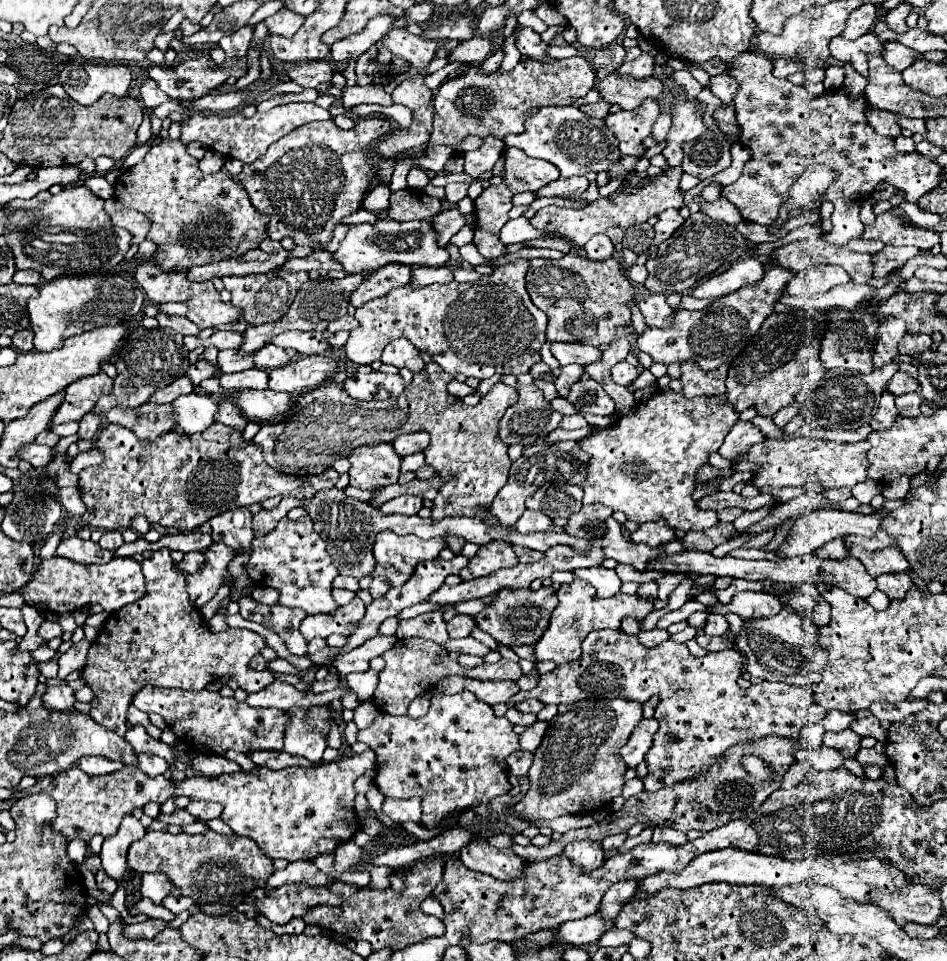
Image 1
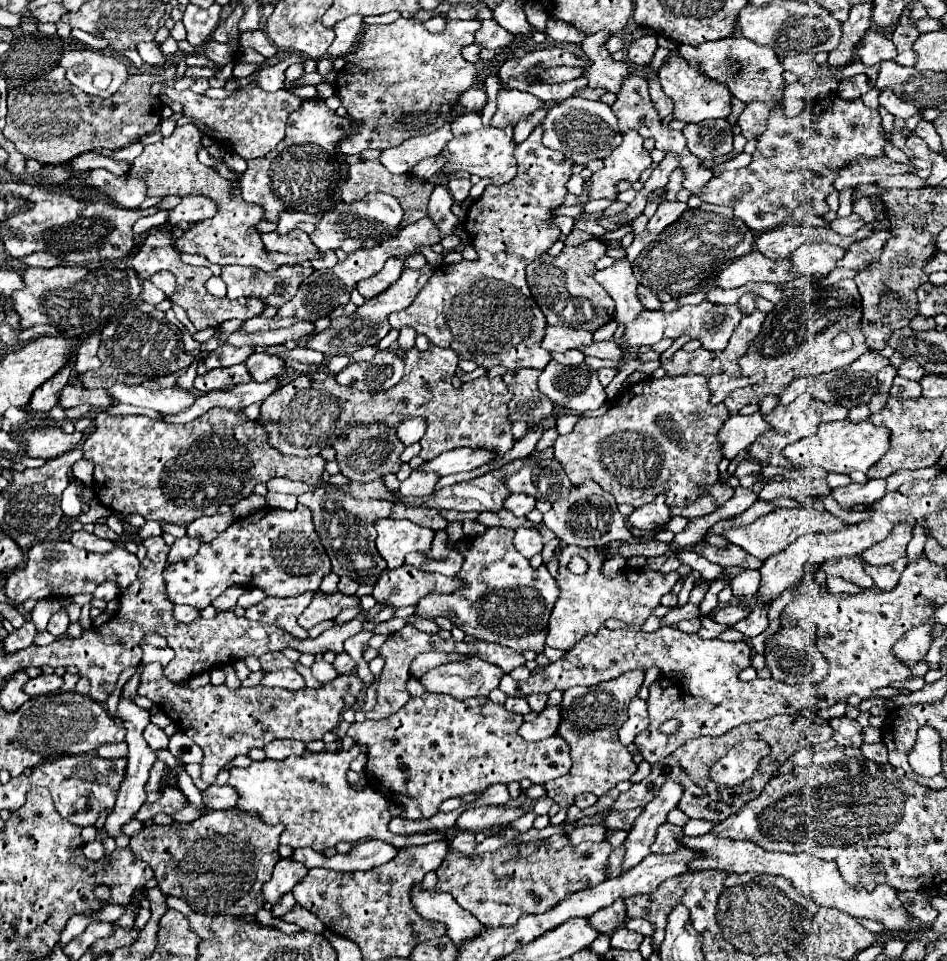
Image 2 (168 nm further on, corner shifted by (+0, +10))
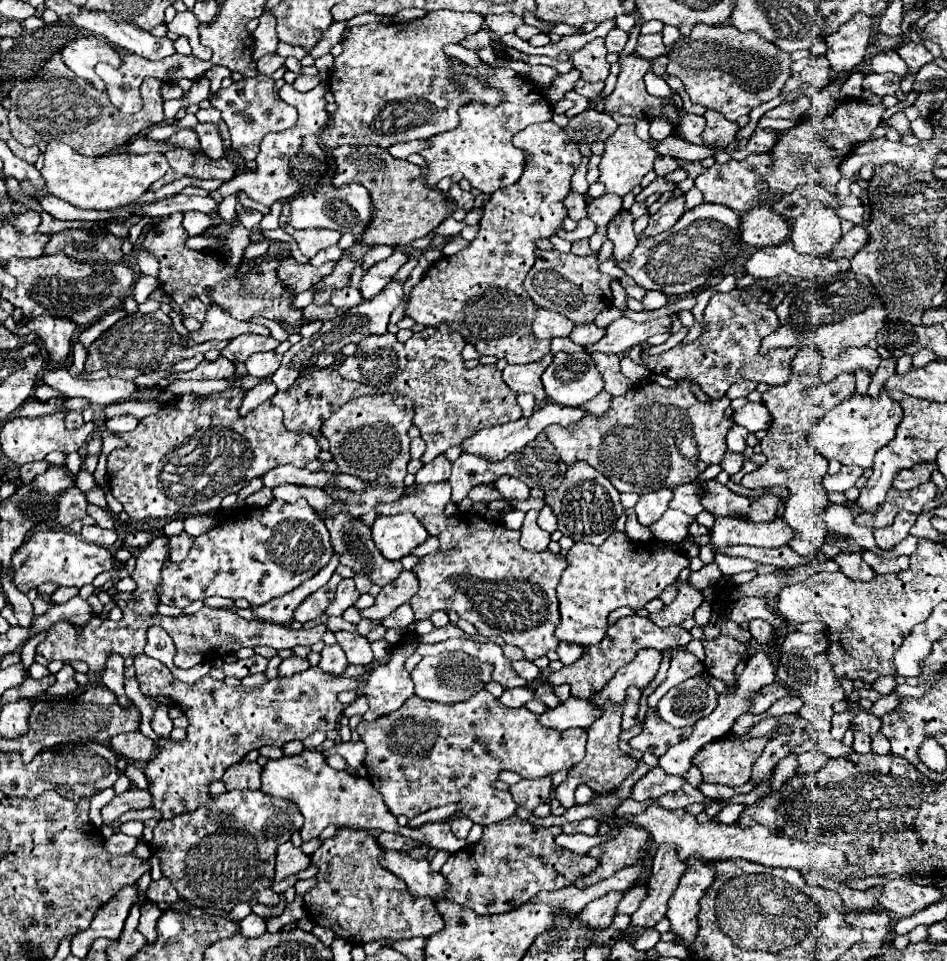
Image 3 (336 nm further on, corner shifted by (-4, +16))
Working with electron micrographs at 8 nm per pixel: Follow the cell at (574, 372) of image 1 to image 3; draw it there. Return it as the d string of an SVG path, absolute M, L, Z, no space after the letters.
M555 338L551 340L551 352L557 354L557 352L567 352L567 354L573 354L573 352L581 352L583 348L573 344L569 338Z

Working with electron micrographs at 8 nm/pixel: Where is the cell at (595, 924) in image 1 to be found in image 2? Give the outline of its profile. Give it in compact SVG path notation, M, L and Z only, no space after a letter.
M617 900L617 902L613 902L611 906L601 908L599 912L595 912L589 922L591 922L591 926L597 928L599 932L611 934L611 932L617 930L619 926L623 926L625 920L627 920L625 904L623 904L623 900Z

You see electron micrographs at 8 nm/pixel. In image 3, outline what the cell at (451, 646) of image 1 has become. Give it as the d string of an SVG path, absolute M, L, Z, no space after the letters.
M405 604L405 606L397 608L395 612L391 612L391 614L385 618L385 622L383 622L385 628L395 628L395 630L409 628L411 624L413 624L413 610L411 610L409 604Z

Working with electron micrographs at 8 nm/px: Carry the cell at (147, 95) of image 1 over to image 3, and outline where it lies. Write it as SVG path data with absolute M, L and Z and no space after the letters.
M253 76L233 82L229 88L221 88L217 94L209 96L211 106L221 110L223 120L231 134L231 146L237 154L245 160L255 160L259 152L259 144L269 132L283 132L293 128L297 122L297 110L281 100L279 92L275 90L275 80L271 76Z

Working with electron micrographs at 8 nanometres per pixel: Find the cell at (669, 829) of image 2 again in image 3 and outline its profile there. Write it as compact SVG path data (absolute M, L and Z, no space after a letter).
M659 844L653 852L653 864L651 864L651 876L647 880L647 898L641 902L639 910L631 916L631 926L627 930L627 934L631 932L631 928L635 926L655 926L665 914L667 914L667 902L669 898L673 896L677 884L679 884L679 878L681 878L681 872L685 872L685 862L679 860L677 856L677 848L673 844Z

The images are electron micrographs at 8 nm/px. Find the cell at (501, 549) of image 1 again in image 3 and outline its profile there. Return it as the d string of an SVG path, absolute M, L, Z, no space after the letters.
M447 482L423 484L423 486L417 486L417 488L421 488L421 496L403 496L403 498L391 502L391 504L379 504L379 506L375 506L378 515L396 515L405 512L413 512L413 514L417 516L417 520L427 528L427 532L431 532L431 536L437 536L439 542L441 542L439 552L429 554L429 556L423 556L421 562L415 566L415 574L417 574L417 578L419 578L419 592L417 592L417 594L411 598L411 602L409 602L411 608L413 608L413 612L415 612L415 620L425 620L425 618L429 618L429 616L431 616L433 612L437 612L437 610L453 610L453 612L459 614L459 618L471 622L471 624L477 628L477 632L479 632L481 636L501 636L507 644L513 644L513 646L521 648L521 650L525 652L525 658L527 658L527 660L535 660L535 658L547 654L549 650L555 650L557 644L559 644L559 640L557 640L555 634L553 634L555 628L557 628L557 624L559 624L559 604L557 604L555 588L557 588L557 584L559 584L561 572L567 568L567 560L561 558L559 554L551 554L549 550L545 550L545 552L541 552L541 554L533 554L533 552L523 550L521 544L519 544L519 530L509 530L509 528L505 528L501 522L487 522L487 520L485 520L483 516L479 516L479 514L473 514L473 512L467 512L467 514L465 514L465 512L459 512L459 514L447 518L447 516L443 514L445 506L447 506L447 500L451 498L451 488L449 488Z

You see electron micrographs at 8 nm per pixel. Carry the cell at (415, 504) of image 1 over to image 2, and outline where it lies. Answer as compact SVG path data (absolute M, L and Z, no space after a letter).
M411 472L411 476L401 482L399 492L403 496L427 496L435 490L435 484L439 480L439 474L433 472Z

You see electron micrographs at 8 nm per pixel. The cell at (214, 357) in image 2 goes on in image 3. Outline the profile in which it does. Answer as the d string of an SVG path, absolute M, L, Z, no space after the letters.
M245 334L239 336L235 340L231 340L223 350L221 356L229 358L233 364L245 362L251 354L255 352L265 352L265 350L275 350L277 348L277 340L275 338L265 338L265 336L257 336L257 334Z

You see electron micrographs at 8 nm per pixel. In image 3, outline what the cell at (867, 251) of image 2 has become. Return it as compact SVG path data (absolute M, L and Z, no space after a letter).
M855 226L851 232L843 234L841 244L837 244L837 248L833 250L833 258L847 258L851 260L865 244L869 242L869 232L865 226Z

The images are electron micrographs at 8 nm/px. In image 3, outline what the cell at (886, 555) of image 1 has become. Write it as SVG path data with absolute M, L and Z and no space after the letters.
M901 510L901 512L895 516L893 524L889 524L889 526L879 528L877 532L873 532L877 546L879 546L881 550L887 550L887 552L893 550L903 538L909 536L909 530L911 530L911 526L915 524L915 520L917 520L915 514Z

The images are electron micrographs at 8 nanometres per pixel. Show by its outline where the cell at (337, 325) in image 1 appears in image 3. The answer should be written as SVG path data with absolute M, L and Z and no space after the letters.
M341 288L341 292L335 292L331 296L331 304L337 306L337 308L351 308L351 306L357 306L363 302L363 296L359 290L355 288Z

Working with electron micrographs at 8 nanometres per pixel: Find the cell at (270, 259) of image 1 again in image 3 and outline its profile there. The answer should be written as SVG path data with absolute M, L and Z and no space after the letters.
M283 224L281 228L299 244L299 250L307 258L313 258L319 250L337 244L337 240L341 238L341 234L333 232L333 230L319 230L319 228L313 228L313 230L295 230L289 224Z

